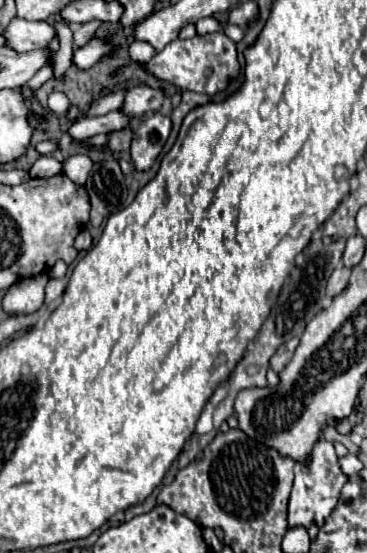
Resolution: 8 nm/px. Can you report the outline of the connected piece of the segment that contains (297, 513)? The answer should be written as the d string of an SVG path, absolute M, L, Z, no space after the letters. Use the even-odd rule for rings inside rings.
M319 441L313 449L311 455L311 465L295 465L295 483L293 483L293 491L291 491L291 499L289 499L289 513L287 513L287 523L289 529L293 527L305 527L309 529L311 525L323 527L327 517L331 517L335 505L339 503L339 493L343 489L343 485L349 481L349 477L341 471L339 465L339 457L335 453L333 443L329 441Z

